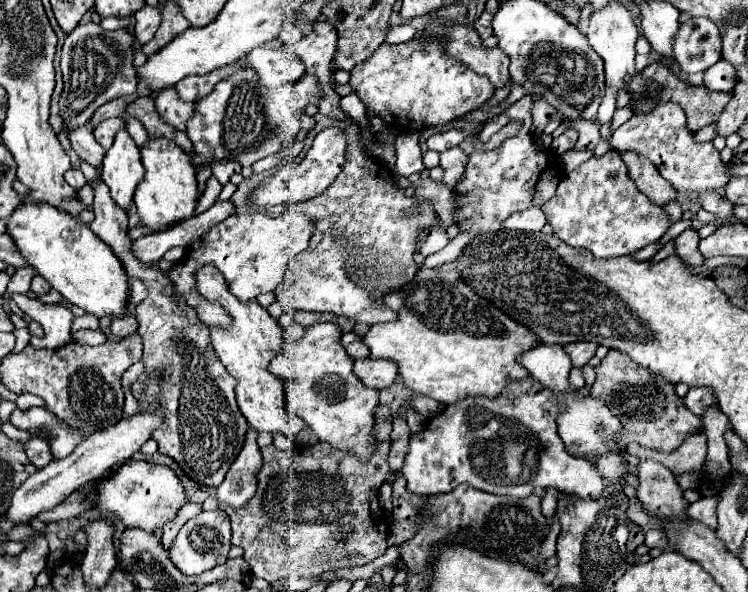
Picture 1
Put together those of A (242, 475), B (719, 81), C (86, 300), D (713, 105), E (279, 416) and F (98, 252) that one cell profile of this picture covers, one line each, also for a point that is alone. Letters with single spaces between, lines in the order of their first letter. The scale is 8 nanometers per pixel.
A
B
C F
D
E

